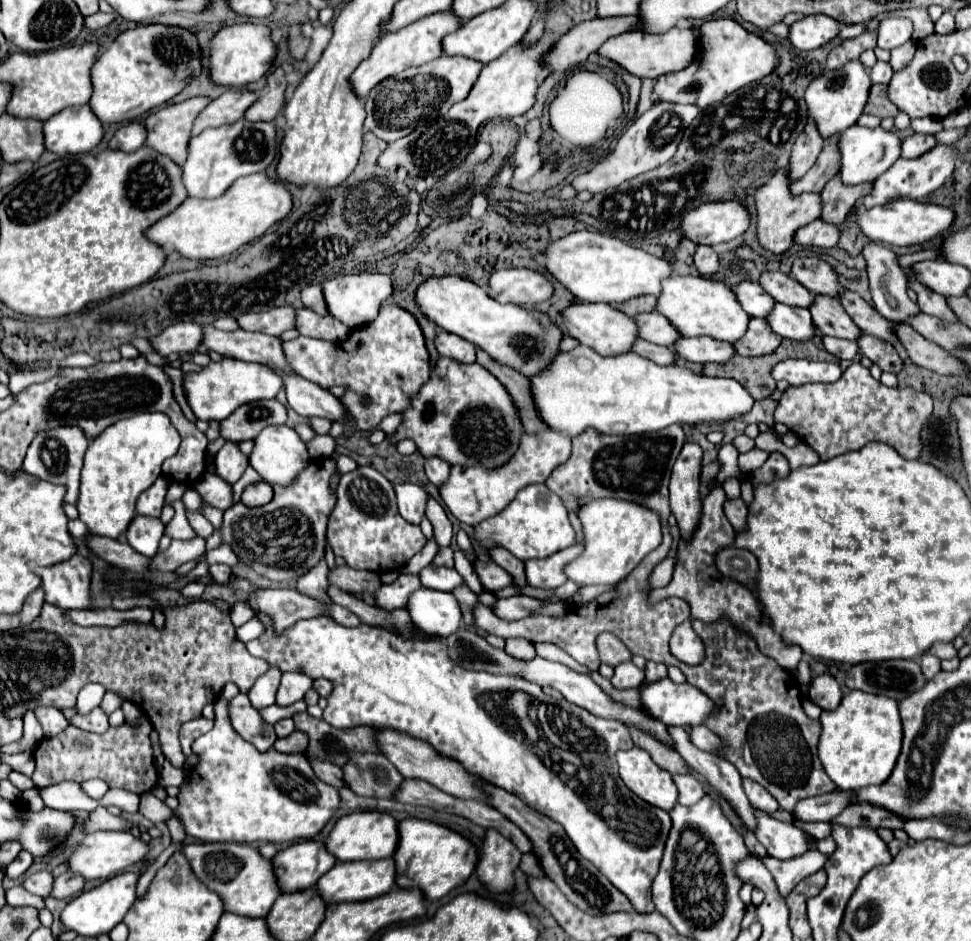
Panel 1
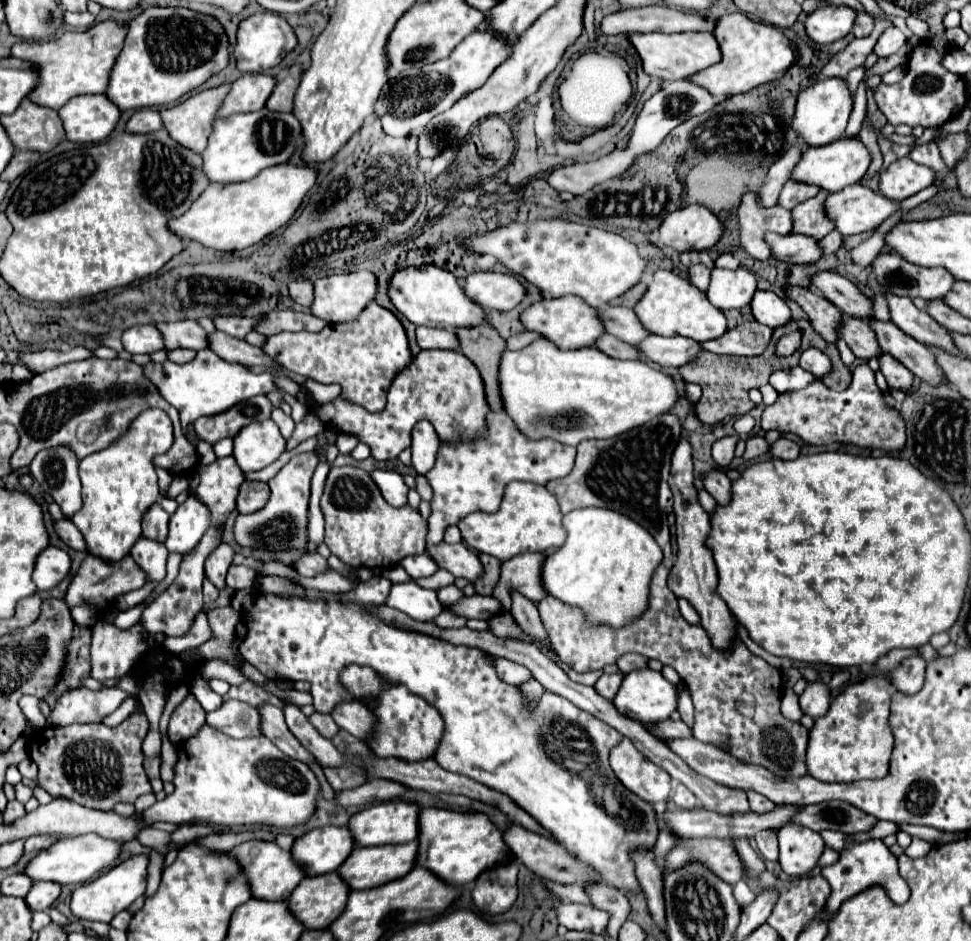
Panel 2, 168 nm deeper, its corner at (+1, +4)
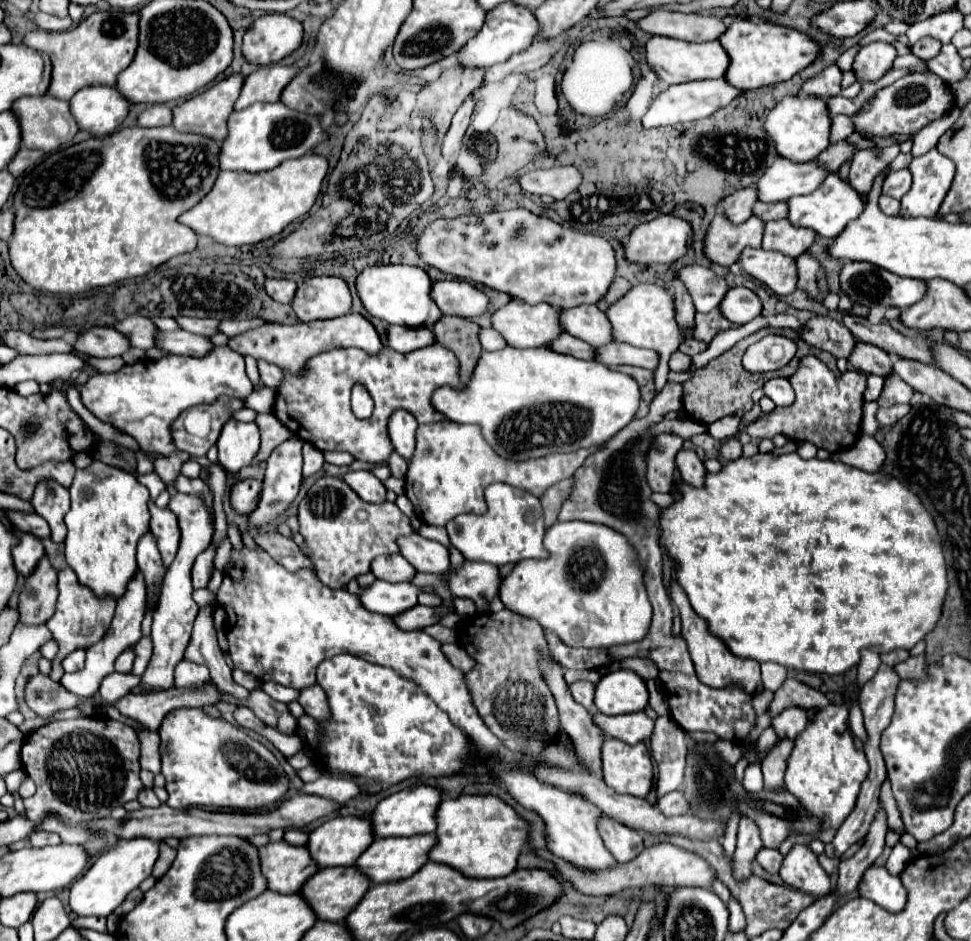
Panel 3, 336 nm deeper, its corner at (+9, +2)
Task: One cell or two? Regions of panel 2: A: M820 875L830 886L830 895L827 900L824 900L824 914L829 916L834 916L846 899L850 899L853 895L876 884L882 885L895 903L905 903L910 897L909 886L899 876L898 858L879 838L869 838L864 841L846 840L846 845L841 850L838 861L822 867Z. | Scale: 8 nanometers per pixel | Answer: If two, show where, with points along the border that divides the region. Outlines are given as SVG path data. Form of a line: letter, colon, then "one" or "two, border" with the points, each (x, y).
A: one

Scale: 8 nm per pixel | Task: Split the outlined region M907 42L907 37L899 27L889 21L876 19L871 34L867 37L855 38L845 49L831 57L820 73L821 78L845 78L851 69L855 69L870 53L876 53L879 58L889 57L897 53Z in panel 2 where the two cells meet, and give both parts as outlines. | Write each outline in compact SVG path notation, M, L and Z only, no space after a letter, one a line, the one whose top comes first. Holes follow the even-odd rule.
M876 19L873 31L869 36L853 39L845 49L831 57L820 73L821 78L845 78L851 69L855 69L861 64L864 65L869 54L874 52L879 36L889 26L892 26L892 23L889 23L889 21Z
M895 25L889 26L888 29L882 32L879 36L877 44L875 44L874 53L879 58L889 57L893 53L897 53L907 42L907 37L899 27Z

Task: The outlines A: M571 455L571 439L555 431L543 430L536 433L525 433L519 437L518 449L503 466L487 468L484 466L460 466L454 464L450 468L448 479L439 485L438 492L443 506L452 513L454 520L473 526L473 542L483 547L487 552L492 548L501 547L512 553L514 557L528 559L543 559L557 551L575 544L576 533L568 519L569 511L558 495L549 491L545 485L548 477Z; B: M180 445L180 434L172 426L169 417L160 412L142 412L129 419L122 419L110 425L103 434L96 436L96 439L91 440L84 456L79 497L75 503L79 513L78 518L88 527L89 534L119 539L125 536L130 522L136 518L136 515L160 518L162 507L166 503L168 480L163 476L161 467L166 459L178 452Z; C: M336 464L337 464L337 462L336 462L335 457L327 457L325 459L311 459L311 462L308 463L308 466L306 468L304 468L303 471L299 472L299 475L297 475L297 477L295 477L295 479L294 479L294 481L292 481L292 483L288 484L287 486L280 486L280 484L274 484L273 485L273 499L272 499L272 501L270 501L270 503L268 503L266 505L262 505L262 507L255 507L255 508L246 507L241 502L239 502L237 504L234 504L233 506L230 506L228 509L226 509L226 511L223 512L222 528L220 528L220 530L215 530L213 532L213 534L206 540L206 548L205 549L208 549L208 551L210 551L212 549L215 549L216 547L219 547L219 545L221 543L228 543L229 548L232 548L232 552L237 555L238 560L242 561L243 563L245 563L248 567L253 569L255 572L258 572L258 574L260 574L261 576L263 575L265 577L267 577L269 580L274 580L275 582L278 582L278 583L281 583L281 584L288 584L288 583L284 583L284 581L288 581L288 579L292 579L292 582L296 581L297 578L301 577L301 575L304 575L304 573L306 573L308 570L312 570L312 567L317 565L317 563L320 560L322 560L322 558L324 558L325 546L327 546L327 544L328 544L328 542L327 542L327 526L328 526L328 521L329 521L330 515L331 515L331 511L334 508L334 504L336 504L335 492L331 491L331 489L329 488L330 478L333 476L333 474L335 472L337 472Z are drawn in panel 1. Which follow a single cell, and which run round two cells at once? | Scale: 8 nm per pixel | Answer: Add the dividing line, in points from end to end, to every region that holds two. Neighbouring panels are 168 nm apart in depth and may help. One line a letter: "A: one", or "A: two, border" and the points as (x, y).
A: two, border (544, 484), (527, 484), (501, 511), (477, 522), (473, 526)
B: two, border (162, 476), (136, 499), (135, 510), (137, 514)
C: one

